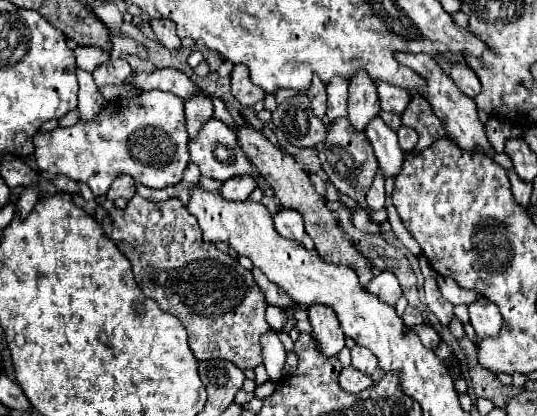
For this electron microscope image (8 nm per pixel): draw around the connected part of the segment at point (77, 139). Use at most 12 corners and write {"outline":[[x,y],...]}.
{"outline":[[183,99],[109,101],[93,123],[37,133],[43,179],[105,195],[151,189],[189,163]]}

